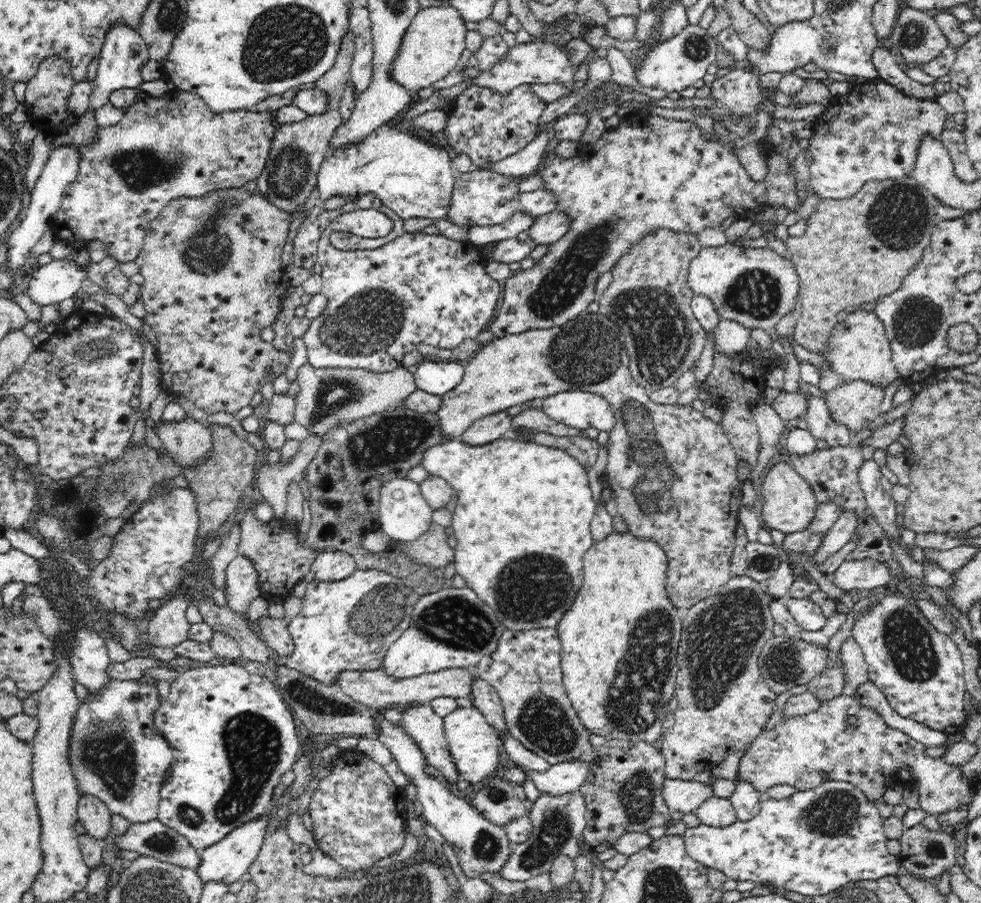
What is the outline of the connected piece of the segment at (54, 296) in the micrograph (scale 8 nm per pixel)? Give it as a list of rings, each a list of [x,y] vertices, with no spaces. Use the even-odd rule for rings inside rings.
[[[54,259],[32,274],[27,294],[38,306],[57,306],[62,300],[74,297],[87,274],[72,259]]]

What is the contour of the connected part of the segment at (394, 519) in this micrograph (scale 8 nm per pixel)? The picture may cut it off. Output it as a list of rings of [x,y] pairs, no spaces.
[[[394,478],[380,488],[378,527],[393,540],[412,543],[432,524],[433,508],[422,496],[420,485],[407,478]]]

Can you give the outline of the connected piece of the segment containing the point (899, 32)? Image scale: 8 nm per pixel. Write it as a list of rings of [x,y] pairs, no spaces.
[[[905,6],[898,12],[890,35],[907,63],[921,66],[940,56],[948,39],[934,20],[934,13]]]

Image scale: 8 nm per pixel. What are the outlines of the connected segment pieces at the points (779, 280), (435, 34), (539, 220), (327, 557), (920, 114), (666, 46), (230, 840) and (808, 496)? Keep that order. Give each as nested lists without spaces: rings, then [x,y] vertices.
[[[728,242],[720,247],[703,247],[690,261],[688,286],[696,296],[708,297],[718,316],[735,320],[748,330],[774,330],[778,321],[792,312],[799,291],[799,276],[791,259],[766,248],[745,248]]]
[[[432,6],[430,8],[420,9],[414,16],[410,26],[406,29],[402,37],[400,48],[396,56],[392,59],[389,66],[390,78],[401,84],[409,92],[420,92],[422,88],[428,88],[437,80],[442,80],[455,66],[466,48],[464,37],[468,31],[464,26],[464,20],[461,14],[453,6]]]
[[[554,210],[536,217],[527,234],[536,245],[552,245],[566,236],[570,221],[565,212]]]
[[[322,551],[312,562],[311,571],[317,580],[345,580],[356,572],[356,561],[351,554],[344,551]]]
[[[882,80],[854,84],[845,96],[835,97],[824,114],[814,122],[809,146],[811,192],[825,199],[840,200],[857,193],[866,182],[912,176],[922,138],[932,136],[941,140],[947,115],[935,100],[907,96]]]
[[[688,25],[674,38],[656,44],[642,60],[642,66],[634,70],[636,81],[643,87],[660,89],[669,94],[677,95],[690,88],[700,78],[708,74],[708,66],[715,62],[717,39],[708,34],[708,30],[700,25]]]
[[[268,814],[264,818],[256,818],[256,820],[242,825],[240,828],[232,830],[222,840],[200,852],[200,866],[197,868],[197,873],[203,884],[206,882],[221,882],[230,885],[232,882],[240,880],[240,877],[248,872],[254,860],[258,858],[270,815]]]
[[[787,459],[776,463],[769,469],[760,494],[764,496],[763,520],[769,529],[778,529],[786,534],[804,531],[814,518],[818,502],[816,502],[812,487],[789,465]]]

